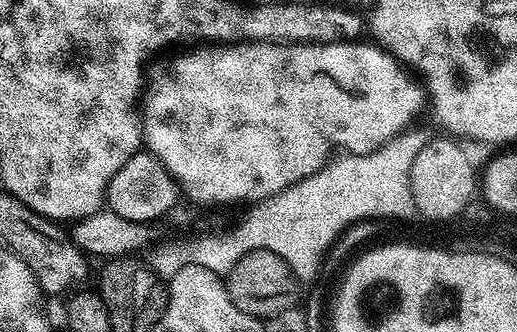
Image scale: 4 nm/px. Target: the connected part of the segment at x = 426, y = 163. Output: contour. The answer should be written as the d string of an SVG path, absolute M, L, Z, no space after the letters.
M445 135L440 136L434 141L433 138L426 140L419 155L415 155L415 163L411 163L409 176L417 213L425 216L424 220L429 223L460 218L473 193L475 197L475 169L473 173L473 165L469 162L468 155L457 146L460 144L456 140Z

